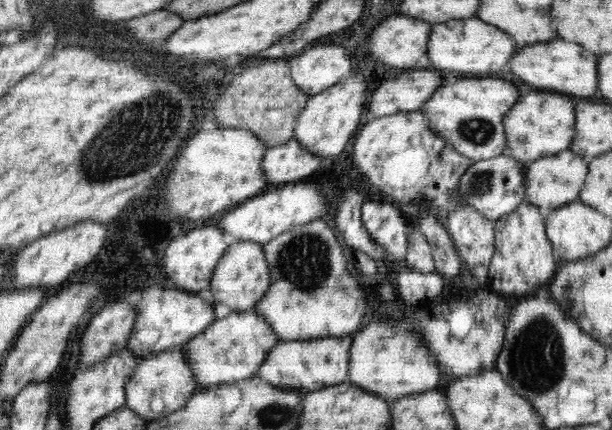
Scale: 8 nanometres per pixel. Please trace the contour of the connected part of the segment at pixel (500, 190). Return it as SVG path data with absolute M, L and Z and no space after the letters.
M508 154L483 161L474 161L460 178L459 195L487 220L496 221L512 213L526 200L524 172L527 164L517 162Z

